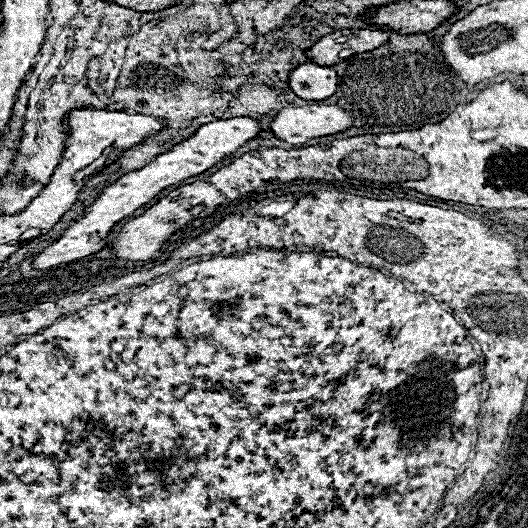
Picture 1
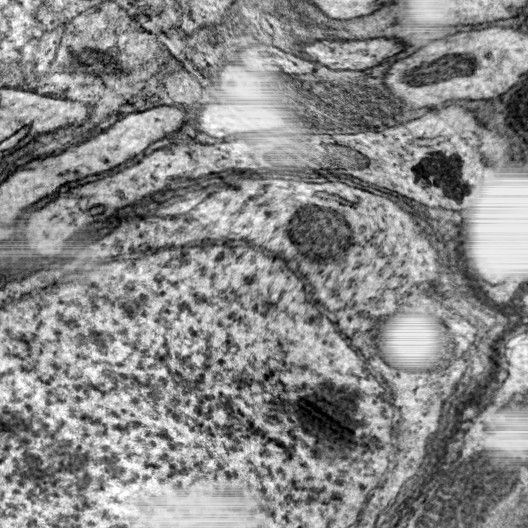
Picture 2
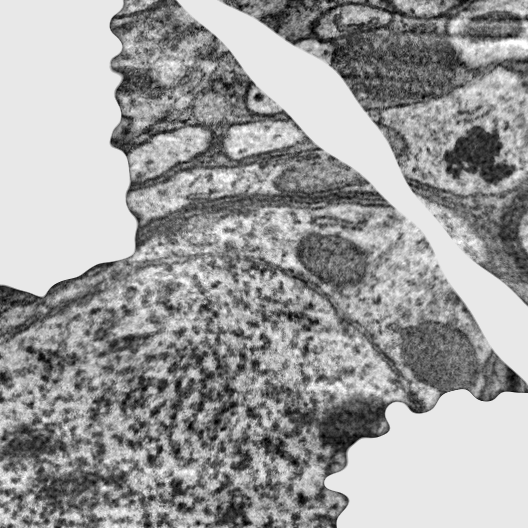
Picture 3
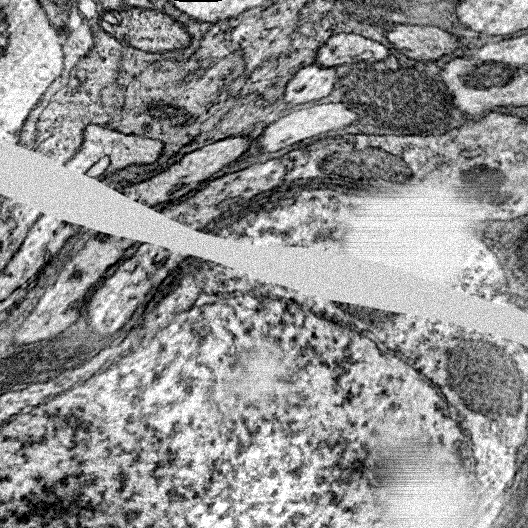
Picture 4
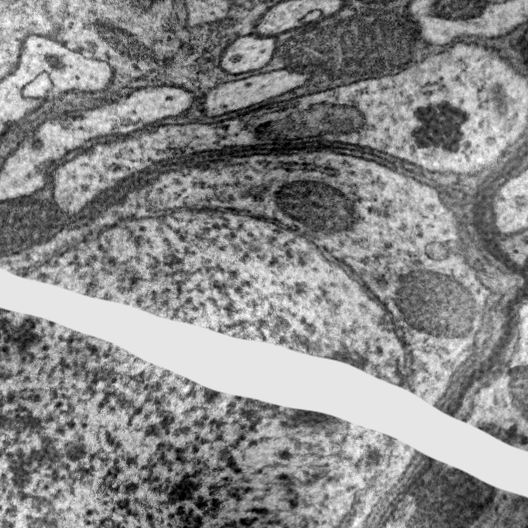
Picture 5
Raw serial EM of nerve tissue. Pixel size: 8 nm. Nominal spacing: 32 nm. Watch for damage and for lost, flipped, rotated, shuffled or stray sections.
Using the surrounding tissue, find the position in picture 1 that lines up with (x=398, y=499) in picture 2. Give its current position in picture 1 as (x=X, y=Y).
(x=480, y=494)

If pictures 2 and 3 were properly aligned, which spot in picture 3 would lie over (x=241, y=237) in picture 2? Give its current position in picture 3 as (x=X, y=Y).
(x=258, y=255)

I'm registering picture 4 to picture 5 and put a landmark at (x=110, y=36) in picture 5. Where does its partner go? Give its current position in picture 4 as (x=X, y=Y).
(x=164, y=116)

